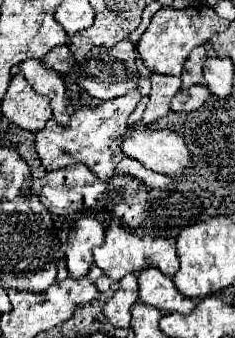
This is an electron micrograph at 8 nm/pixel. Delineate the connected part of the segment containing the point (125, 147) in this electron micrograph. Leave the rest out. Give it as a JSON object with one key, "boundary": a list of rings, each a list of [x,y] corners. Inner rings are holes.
{"boundary":[[[171,130],[125,134],[121,150],[125,156],[131,156],[153,172],[165,176],[181,174],[191,164],[187,144],[177,132]]]}

